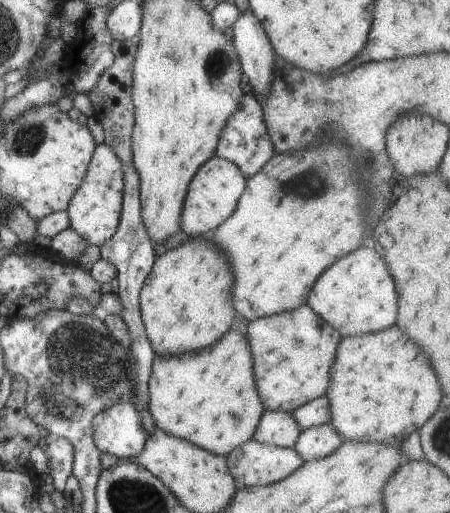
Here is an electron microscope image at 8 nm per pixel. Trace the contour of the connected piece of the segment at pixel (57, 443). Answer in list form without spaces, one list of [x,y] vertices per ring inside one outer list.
[[[49,438],[44,453],[49,464],[48,474],[53,481],[53,488],[62,493],[66,479],[71,475],[73,448],[65,438]]]

